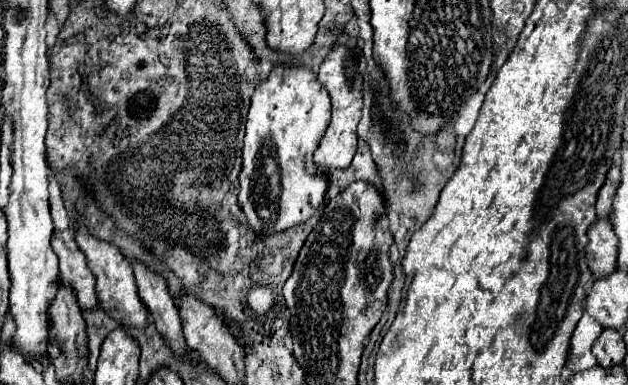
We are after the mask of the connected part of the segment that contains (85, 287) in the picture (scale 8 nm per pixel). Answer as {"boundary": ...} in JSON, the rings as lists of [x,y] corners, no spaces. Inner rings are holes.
{"boundary":[[[65,229],[63,233],[51,237],[51,247],[59,257],[59,279],[61,283],[73,287],[81,309],[97,309],[99,301],[95,295],[93,275],[85,263],[85,255],[81,253],[73,237],[75,235],[71,229]]]}

